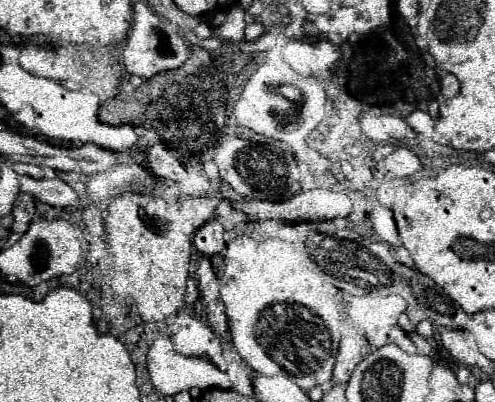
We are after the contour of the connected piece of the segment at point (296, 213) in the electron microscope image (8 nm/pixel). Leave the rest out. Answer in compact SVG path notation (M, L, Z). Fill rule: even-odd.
M315 188L307 192L299 192L291 196L289 200L283 202L267 202L267 200L243 200L243 202L231 202L235 210L239 210L249 222L253 220L269 220L269 218L279 218L285 222L301 222L301 220L331 220L331 218L347 218L353 212L351 200L337 192L337 190L327 190L327 188Z

